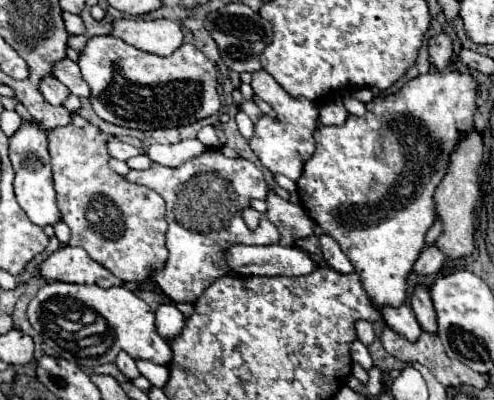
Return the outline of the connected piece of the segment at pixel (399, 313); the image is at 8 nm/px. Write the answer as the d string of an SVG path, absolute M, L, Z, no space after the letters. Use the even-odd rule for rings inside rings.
M386 305L386 307L382 307L382 317L394 331L402 333L408 341L416 341L422 331L408 305L400 305L400 307Z

